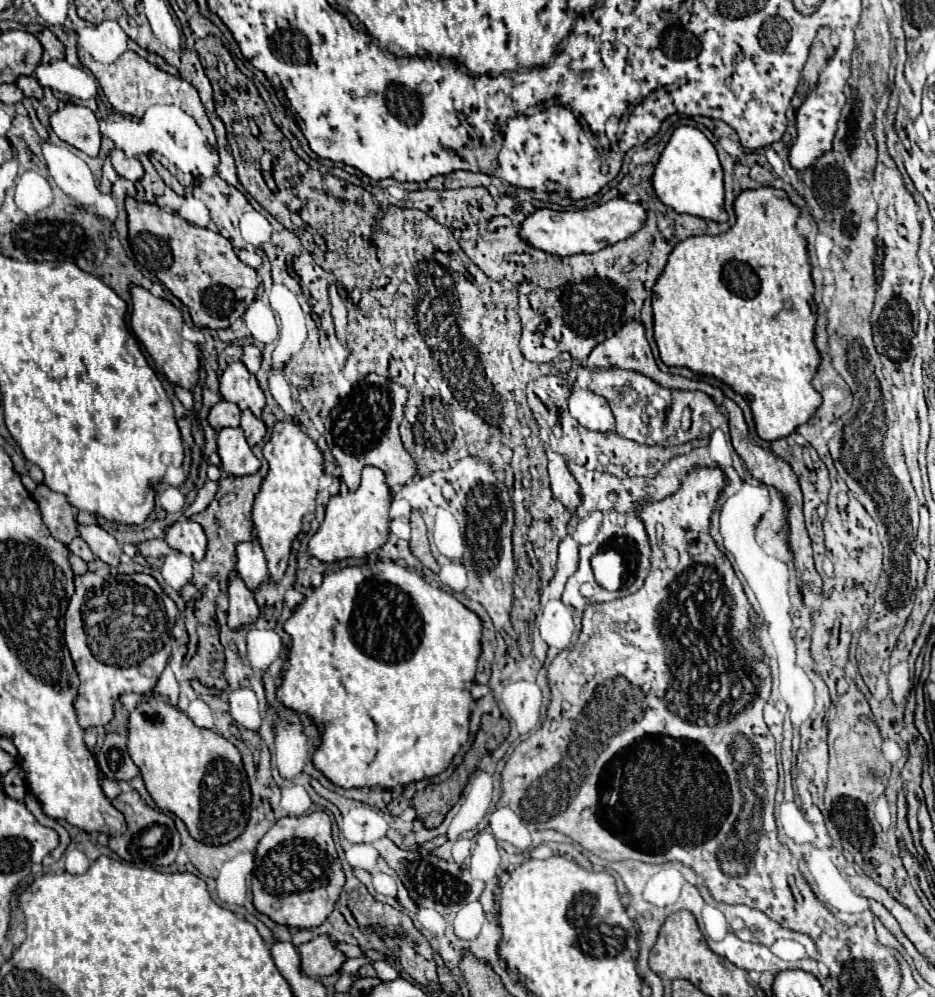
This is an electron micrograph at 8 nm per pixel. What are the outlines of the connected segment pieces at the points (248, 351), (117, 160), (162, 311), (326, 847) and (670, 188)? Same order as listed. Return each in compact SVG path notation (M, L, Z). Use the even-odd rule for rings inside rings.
M253 344L245 346L243 362L245 362L245 366L249 368L249 372L253 372L253 374L255 374L255 372L259 370L259 366L261 366L261 350L259 350L257 346L253 346Z
M111 150L111 162L119 176L127 180L139 180L143 176L143 166L137 158L127 158L121 150Z
M133 286L131 296L133 296L133 314L131 314L133 332L143 342L153 362L163 370L163 374L171 384L177 384L185 390L193 390L193 386L197 386L199 382L199 348L181 338L183 328L181 310L177 310L171 302L153 296L149 290L141 286Z
M323 810L277 820L257 844L251 880L253 904L279 924L289 928L313 928L323 924L335 908L343 884L345 874L331 838L331 822Z
M679 126L669 144L665 146L659 164L653 174L653 188L665 206L671 206L679 214L693 214L715 222L725 222L725 190L723 190L723 168L717 158L717 150L711 140L695 126Z

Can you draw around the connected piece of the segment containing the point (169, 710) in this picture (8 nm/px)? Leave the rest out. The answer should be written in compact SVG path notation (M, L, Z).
M149 698L149 702L141 702L139 706L135 706L131 712L129 712L129 742L127 742L127 750L129 750L129 756L133 758L133 762L141 768L141 774L143 774L143 780L145 780L145 786L151 794L151 798L155 800L155 804L161 808L161 810L169 810L173 812L175 816L179 816L187 828L189 828L189 834L201 842L231 842L233 838L237 838L245 826L247 826L247 820L249 820L249 806L251 806L251 794L249 794L249 782L247 782L247 774L243 770L243 764L241 764L241 756L239 756L239 750L223 736L215 734L213 730L207 730L207 728L199 728L193 724L193 720L187 718L185 712L181 712L177 706L173 704L167 704L163 700L157 700L157 698Z

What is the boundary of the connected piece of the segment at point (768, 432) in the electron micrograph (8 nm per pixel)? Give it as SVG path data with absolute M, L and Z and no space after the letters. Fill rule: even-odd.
M761 186L741 192L735 198L735 216L737 222L727 232L687 238L669 254L669 262L653 286L655 342L667 366L687 366L693 372L715 376L747 398L757 434L773 442L795 432L795 428L805 424L821 406L821 396L811 386L821 364L821 352L815 346L815 286L807 240L795 228L801 210L791 204L785 190ZM785 298L795 302L797 312L783 308Z

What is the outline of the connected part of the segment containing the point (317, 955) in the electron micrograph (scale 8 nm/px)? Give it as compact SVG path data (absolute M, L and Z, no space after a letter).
M321 934L307 944L299 946L301 950L301 968L305 974L313 974L317 978L339 972L341 964L347 956L335 946L335 940L329 934Z

